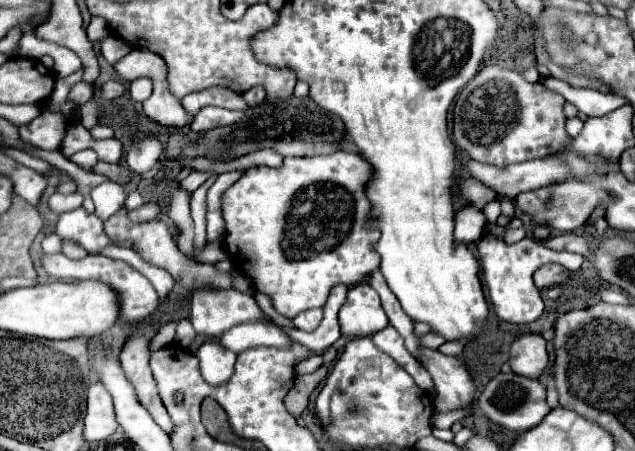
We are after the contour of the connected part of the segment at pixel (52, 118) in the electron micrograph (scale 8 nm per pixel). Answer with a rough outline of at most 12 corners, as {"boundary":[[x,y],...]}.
{"boundary":[[42,111],[20,127],[20,139],[60,149],[66,119]]}

